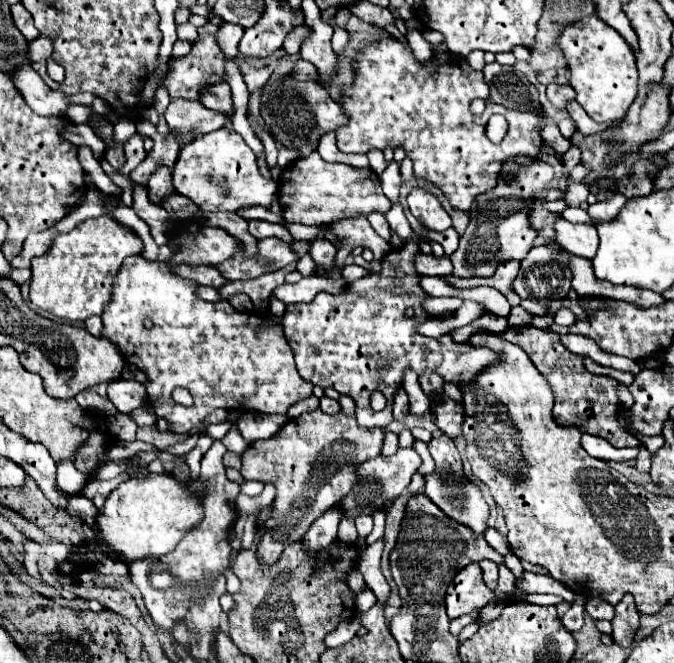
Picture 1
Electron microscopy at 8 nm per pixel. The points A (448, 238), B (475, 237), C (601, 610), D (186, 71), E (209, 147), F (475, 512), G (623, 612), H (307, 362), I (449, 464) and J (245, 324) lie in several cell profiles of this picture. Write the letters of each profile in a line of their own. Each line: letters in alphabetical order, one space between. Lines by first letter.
A
B
C
D
E
F I
G
H
J

